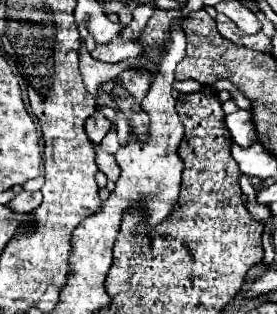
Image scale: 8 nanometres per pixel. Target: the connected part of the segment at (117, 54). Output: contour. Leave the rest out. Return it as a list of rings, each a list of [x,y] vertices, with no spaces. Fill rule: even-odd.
[[[114,37],[104,45],[96,45],[90,53],[94,59],[104,63],[120,63],[126,59],[136,59],[142,55],[142,45],[138,41],[126,41],[122,37]]]

